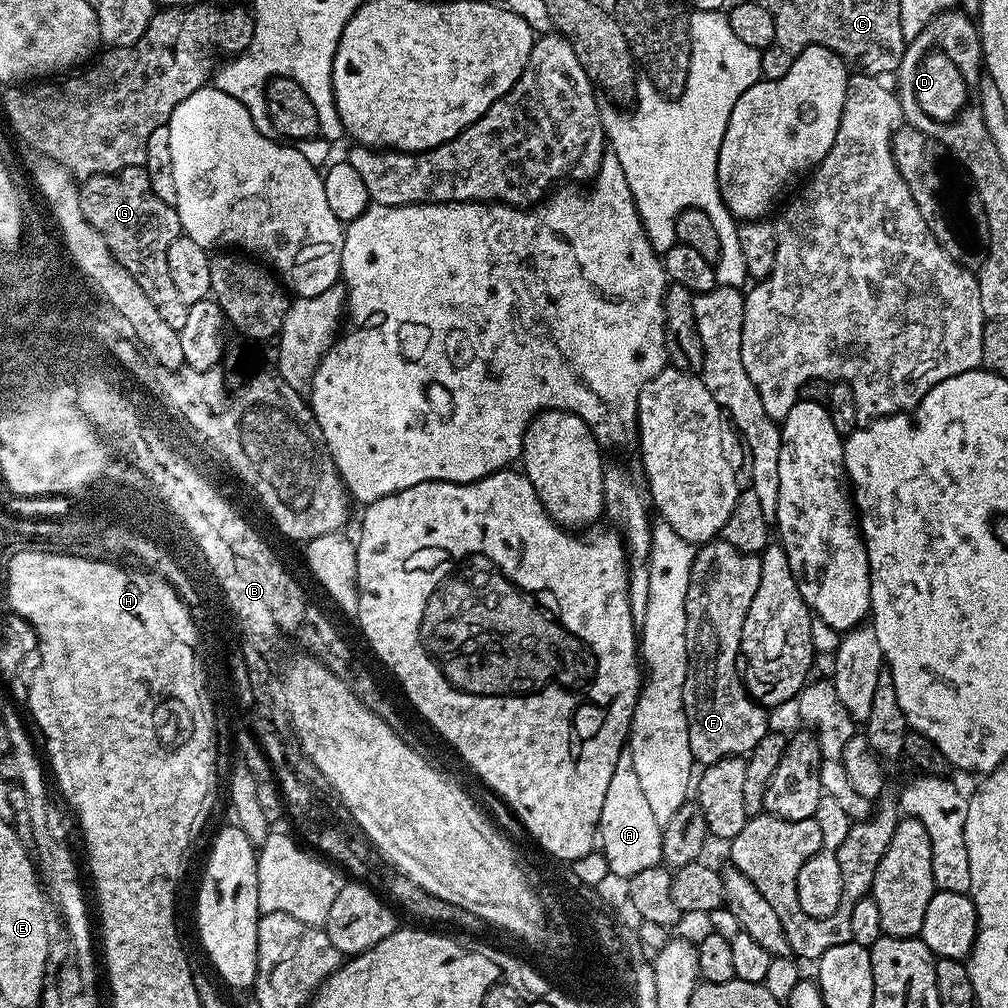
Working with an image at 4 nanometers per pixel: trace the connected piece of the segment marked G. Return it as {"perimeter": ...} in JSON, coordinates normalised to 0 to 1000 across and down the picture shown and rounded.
{"perimeter":[[[141,165],[106,171],[104,175],[88,175],[78,188],[85,220],[98,228],[107,249],[131,273],[133,280],[137,280],[145,296],[157,304],[157,312],[165,315],[168,323],[178,327],[185,319],[188,303],[181,300],[169,277],[169,264],[165,264],[165,248],[169,248],[169,240],[181,232],[174,205],[153,192],[147,171]]]}

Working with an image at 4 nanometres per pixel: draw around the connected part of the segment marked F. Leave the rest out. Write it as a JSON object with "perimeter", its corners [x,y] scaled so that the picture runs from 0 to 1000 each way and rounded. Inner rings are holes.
{"perimeter":[[[717,534],[703,536],[690,544],[688,562],[685,565],[685,581],[681,587],[681,637],[683,638],[683,668],[679,682],[679,703],[685,728],[685,744],[691,759],[701,760],[721,750],[738,750],[746,746],[752,736],[764,725],[762,710],[749,693],[742,691],[730,655],[735,654],[734,634],[744,597],[752,586],[752,573],[756,573],[753,551],[733,548]]]}

